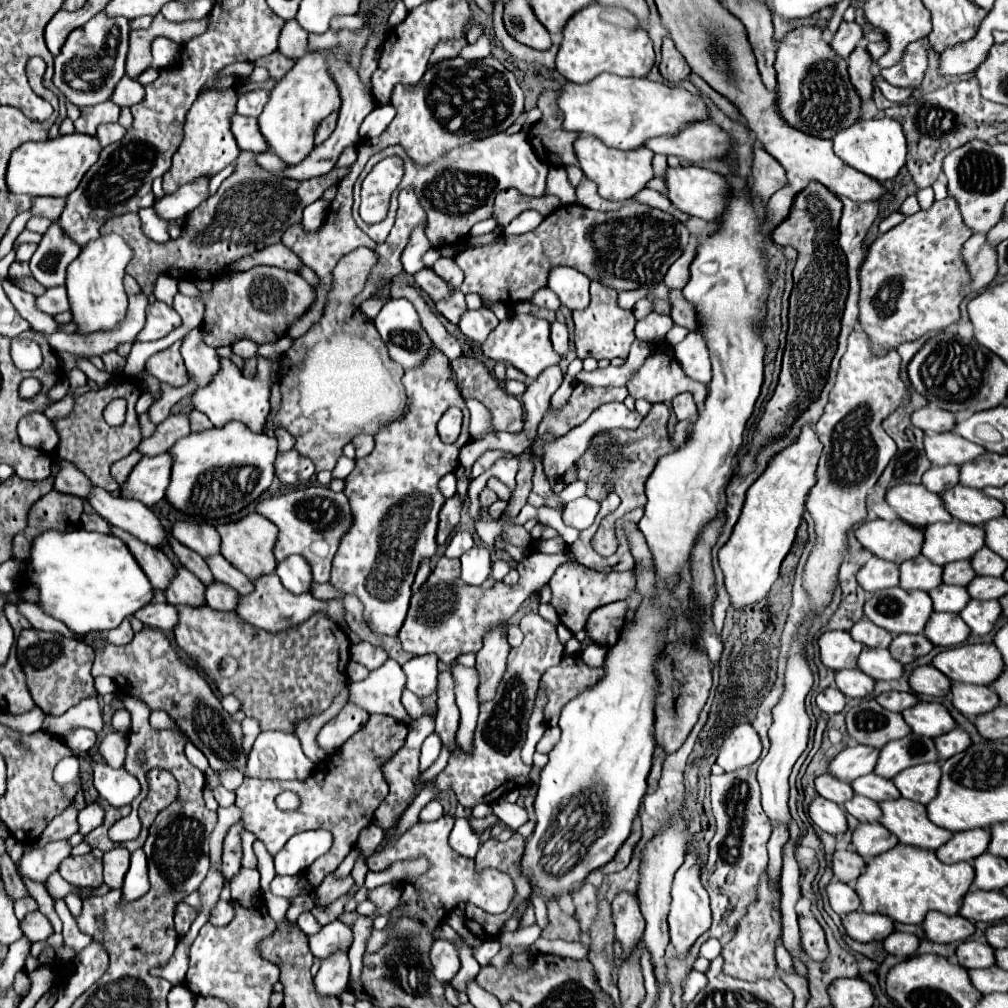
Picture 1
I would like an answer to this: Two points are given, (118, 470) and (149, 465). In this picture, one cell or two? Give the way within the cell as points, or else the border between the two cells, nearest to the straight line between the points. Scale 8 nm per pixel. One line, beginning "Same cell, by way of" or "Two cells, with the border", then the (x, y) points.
Two cells, with the border (119, 485), (123, 484), (126, 481), (126, 478), (130, 475), (132, 468), (134, 468), (134, 466), (138, 464), (138, 462), (142, 459), (143, 455)

